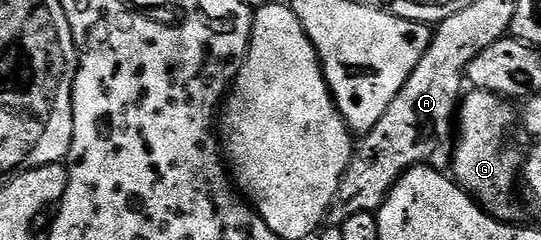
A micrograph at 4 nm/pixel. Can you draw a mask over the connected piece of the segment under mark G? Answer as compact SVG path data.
M472 88L470 92L462 98L457 109L459 142L455 145L453 180L470 197L474 197L491 216L507 223L512 220L515 184L520 184L521 170L525 164L523 153L507 149L507 132L510 131L511 124L516 124L517 113L516 110L511 110L512 102L497 93L476 88Z

